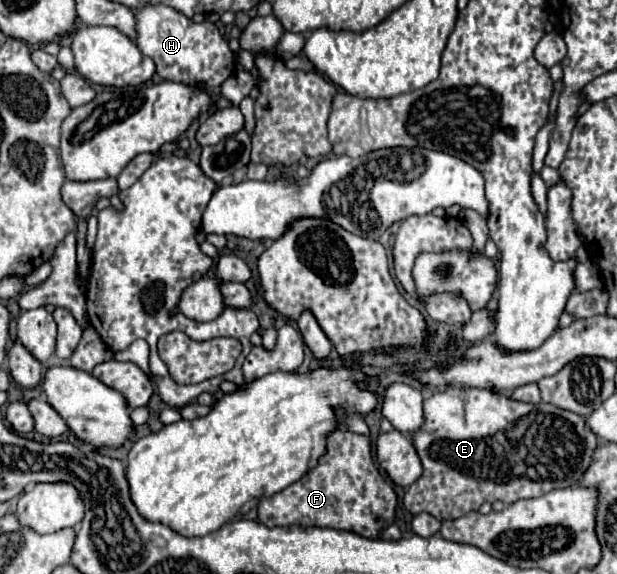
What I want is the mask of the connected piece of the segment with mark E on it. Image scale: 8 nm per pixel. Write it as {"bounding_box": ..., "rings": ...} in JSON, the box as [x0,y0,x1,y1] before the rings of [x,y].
{"bounding_box":[404,387,600,521],"rings":[[[450,387],[444,393],[432,393],[424,399],[424,417],[424,427],[414,433],[414,447],[422,459],[424,473],[408,487],[404,507],[412,511],[412,515],[426,511],[440,521],[458,519],[470,511],[478,511],[484,501],[504,501],[510,505],[520,499],[540,497],[554,489],[572,487],[580,483],[600,445],[582,415],[548,403],[532,405],[514,401],[490,389]]]}

